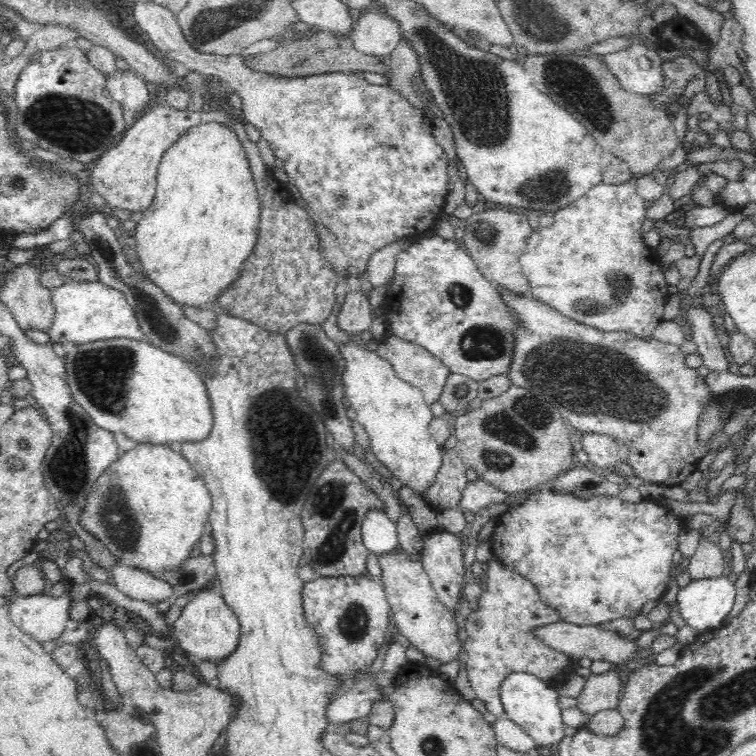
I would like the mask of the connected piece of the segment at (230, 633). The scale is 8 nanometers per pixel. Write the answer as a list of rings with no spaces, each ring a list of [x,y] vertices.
[[[217,587],[204,588],[198,593],[192,593],[190,602],[184,606],[182,614],[173,624],[173,636],[178,645],[177,653],[192,663],[197,660],[207,660],[208,662],[222,662],[228,654],[232,654],[237,648],[240,640],[240,623],[236,615],[218,593]]]

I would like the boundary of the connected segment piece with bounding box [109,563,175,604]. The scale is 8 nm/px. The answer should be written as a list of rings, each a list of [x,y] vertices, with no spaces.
[[[118,563],[109,571],[109,574],[112,584],[130,598],[153,604],[174,599],[174,588],[165,580],[150,574],[148,571]]]

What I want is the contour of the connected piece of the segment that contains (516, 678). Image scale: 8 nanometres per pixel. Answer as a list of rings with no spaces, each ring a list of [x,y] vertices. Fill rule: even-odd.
[[[512,672],[500,684],[500,700],[505,716],[521,726],[536,742],[536,746],[556,746],[570,731],[562,721],[556,687],[546,684],[527,672]]]

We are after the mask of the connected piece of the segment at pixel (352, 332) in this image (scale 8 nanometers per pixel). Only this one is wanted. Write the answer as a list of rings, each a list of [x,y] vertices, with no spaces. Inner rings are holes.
[[[361,288],[348,292],[337,316],[340,330],[352,338],[357,338],[366,332],[372,324],[374,313],[368,297],[362,293]]]

